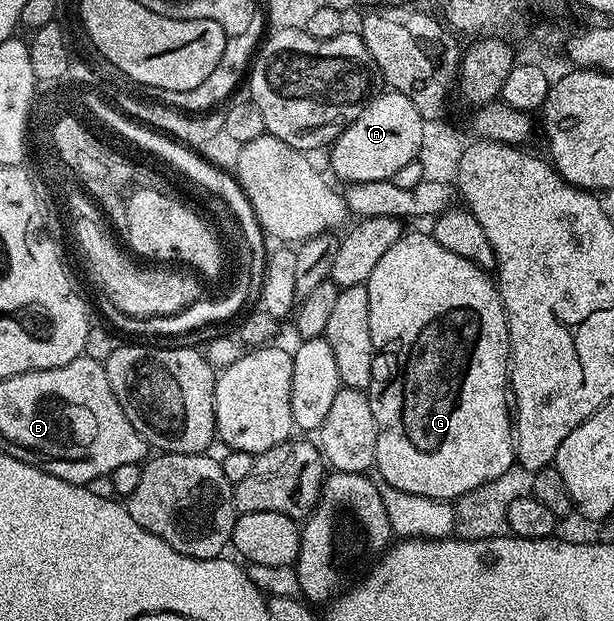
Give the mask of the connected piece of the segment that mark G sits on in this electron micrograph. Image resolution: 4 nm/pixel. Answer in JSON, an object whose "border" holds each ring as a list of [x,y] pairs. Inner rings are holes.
{"border":[[[406,231],[397,239],[395,246],[391,246],[391,250],[387,250],[383,258],[379,258],[375,270],[371,270],[371,278],[364,283],[367,290],[369,325],[373,343],[371,382],[367,391],[377,427],[375,468],[376,471],[381,471],[382,481],[386,485],[406,491],[407,494],[425,495],[427,498],[453,502],[468,491],[498,479],[515,462],[515,424],[511,419],[511,400],[507,395],[509,323],[505,317],[505,307],[496,283],[485,276],[488,276],[486,269],[475,267],[471,262],[467,262],[467,258],[459,258],[459,254],[451,254],[451,250],[443,250],[443,246],[439,246],[439,242],[435,242],[435,238],[428,231]]]}

